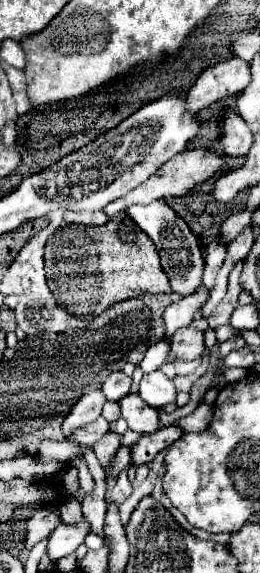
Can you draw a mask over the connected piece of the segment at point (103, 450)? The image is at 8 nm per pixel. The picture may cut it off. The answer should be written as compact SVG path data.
M107 433L103 439L99 439L93 445L93 451L95 451L95 455L105 471L111 467L111 461L113 461L119 447L121 447L121 437L117 433Z

